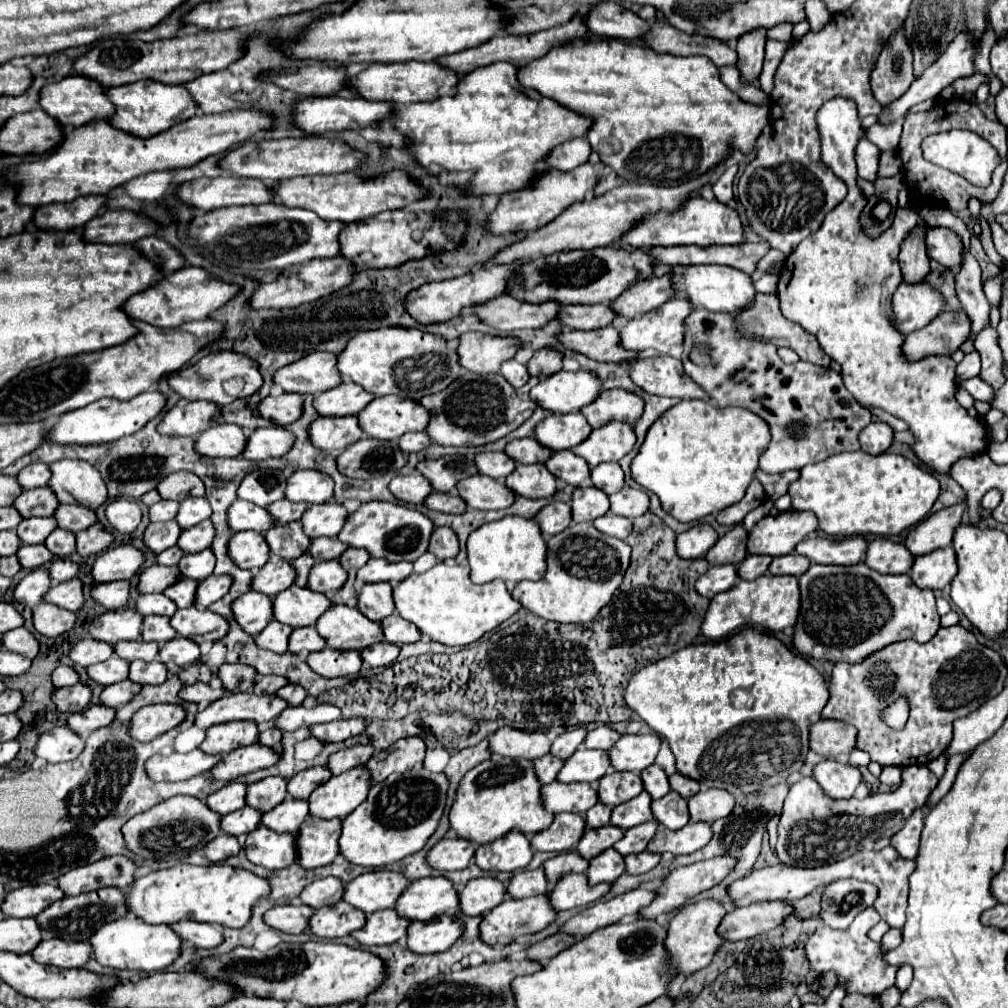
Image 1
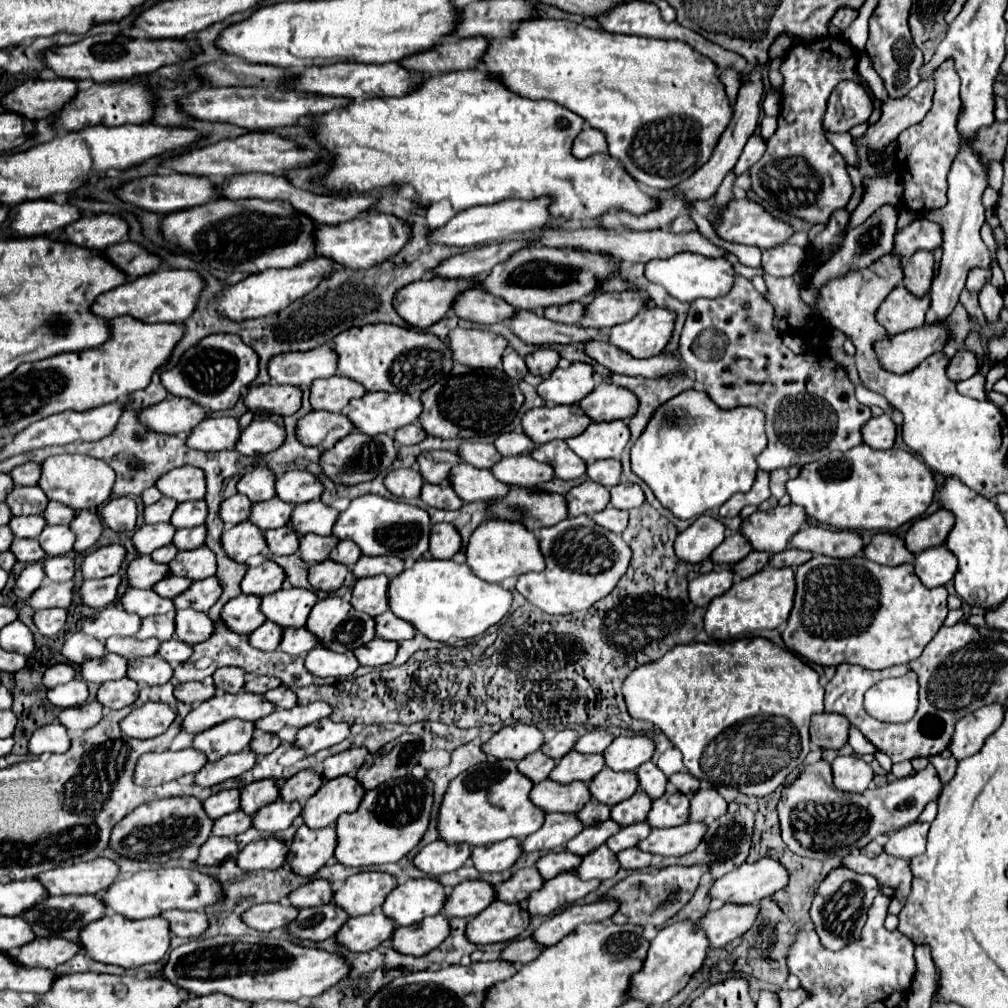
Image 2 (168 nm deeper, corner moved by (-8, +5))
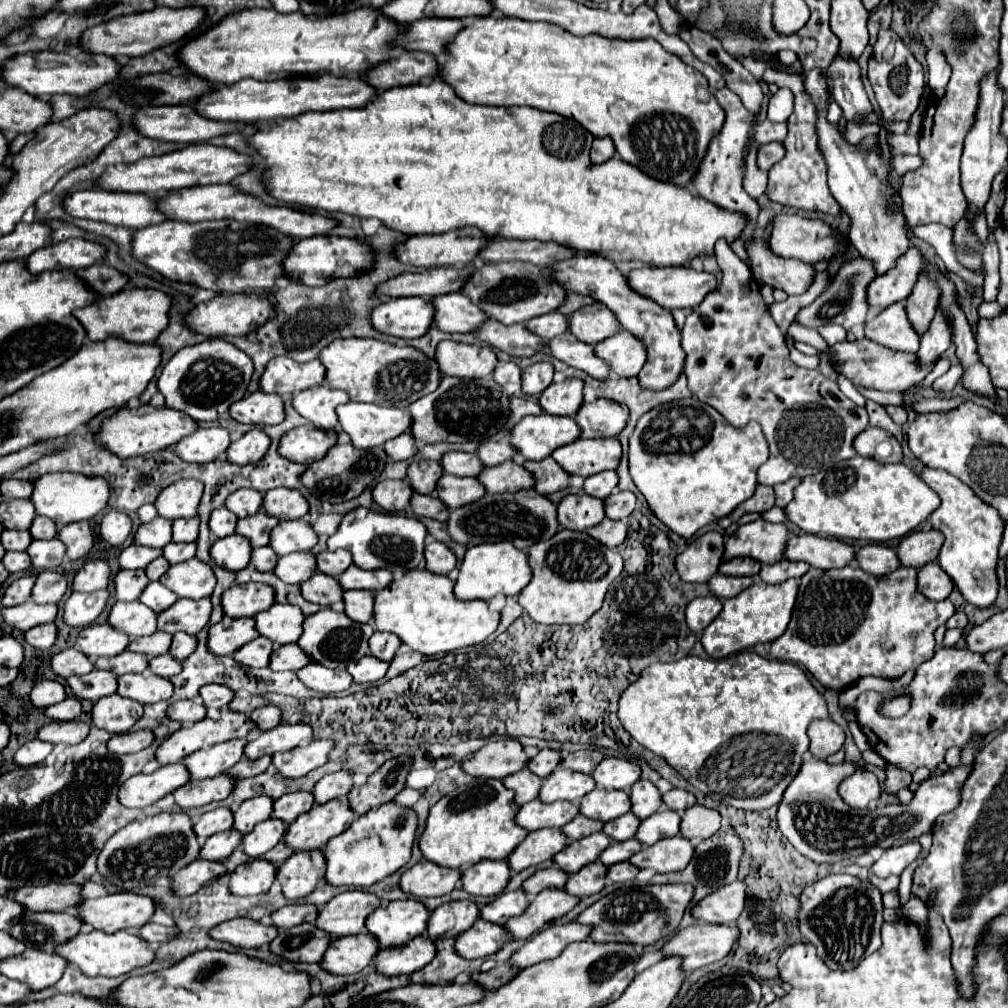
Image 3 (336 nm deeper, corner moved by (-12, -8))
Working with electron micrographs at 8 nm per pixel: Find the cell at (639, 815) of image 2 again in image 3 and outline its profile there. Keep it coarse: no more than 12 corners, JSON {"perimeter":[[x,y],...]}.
{"perimeter":[[629,811],[605,823],[615,841],[635,837],[641,819]]}

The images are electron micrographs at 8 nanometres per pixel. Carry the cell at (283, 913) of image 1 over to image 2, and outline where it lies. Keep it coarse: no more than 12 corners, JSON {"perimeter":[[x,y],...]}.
{"perimeter":[[257,904],[241,920],[259,932],[287,926],[297,908]]}

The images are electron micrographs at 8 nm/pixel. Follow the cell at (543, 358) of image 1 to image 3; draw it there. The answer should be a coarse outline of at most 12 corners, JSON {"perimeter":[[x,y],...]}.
{"perimeter":[[535,363],[523,373],[523,393],[545,391],[553,381],[551,363]]}

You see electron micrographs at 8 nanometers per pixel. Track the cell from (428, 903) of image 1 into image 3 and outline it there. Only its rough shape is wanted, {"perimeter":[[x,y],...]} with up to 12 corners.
{"perimeter":[[417,899],[389,901],[369,915],[381,947],[405,945],[427,929]]}

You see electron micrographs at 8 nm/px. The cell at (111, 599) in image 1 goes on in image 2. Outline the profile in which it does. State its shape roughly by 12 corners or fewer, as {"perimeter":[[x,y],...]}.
{"perimeter":[[119,576],[83,580],[81,602],[109,606],[117,596]]}

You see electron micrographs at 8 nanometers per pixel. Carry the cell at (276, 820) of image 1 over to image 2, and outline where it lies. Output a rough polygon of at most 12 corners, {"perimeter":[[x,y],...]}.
{"perimeter":[[275,800],[253,814],[253,828],[275,834],[289,828],[299,802]]}

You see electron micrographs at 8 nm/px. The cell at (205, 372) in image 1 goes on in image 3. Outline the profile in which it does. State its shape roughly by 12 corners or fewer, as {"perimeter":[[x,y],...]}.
{"perimeter":[[223,339],[177,351],[167,407],[217,421],[245,397],[253,361]]}

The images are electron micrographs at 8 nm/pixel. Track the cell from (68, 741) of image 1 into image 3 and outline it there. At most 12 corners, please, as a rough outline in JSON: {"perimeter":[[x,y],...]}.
{"perimeter":[[27,741],[15,753],[15,763],[33,767],[43,763],[53,743]]}

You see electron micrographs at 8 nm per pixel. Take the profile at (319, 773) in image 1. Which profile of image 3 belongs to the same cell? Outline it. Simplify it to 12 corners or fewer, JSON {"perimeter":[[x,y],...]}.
{"perimeter":[[287,793],[273,803],[273,817],[293,823],[315,805],[313,793]]}

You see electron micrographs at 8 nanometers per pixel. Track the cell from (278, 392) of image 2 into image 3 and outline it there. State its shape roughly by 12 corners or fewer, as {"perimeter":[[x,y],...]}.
{"perimeter":[[255,391],[233,403],[229,415],[245,425],[279,425],[279,395]]}

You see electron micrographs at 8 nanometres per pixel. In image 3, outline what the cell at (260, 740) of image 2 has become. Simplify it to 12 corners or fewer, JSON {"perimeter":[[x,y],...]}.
{"perimeter":[[271,755],[255,761],[243,757],[229,775],[247,779],[263,773],[271,765]]}

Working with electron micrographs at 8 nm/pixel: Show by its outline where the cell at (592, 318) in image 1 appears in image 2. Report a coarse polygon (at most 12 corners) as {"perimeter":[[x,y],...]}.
{"perimeter":[[581,302],[545,308],[551,322],[577,324],[583,316]]}

